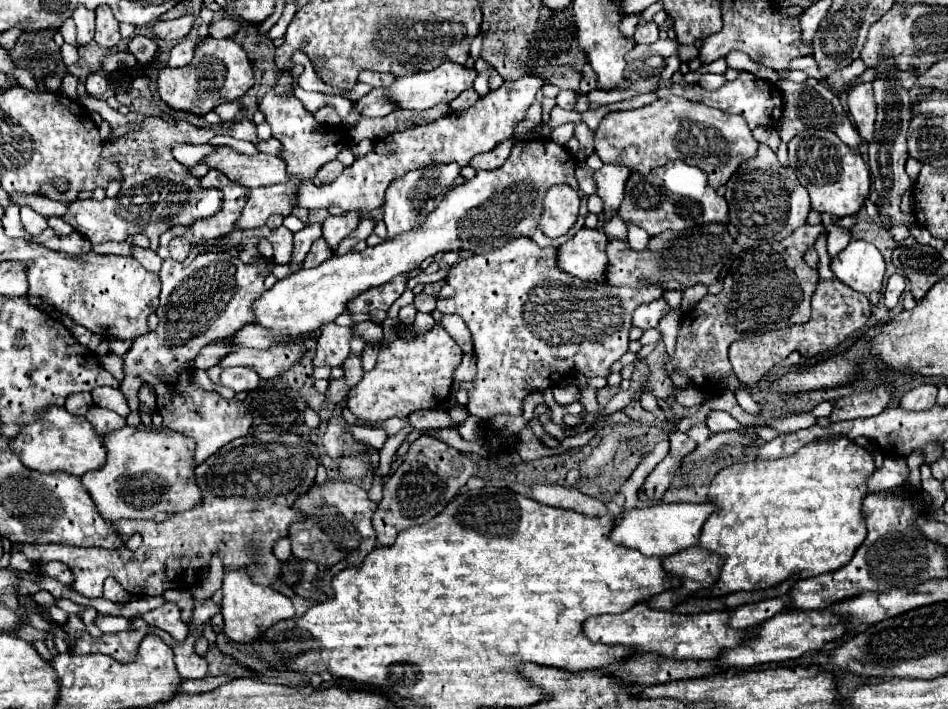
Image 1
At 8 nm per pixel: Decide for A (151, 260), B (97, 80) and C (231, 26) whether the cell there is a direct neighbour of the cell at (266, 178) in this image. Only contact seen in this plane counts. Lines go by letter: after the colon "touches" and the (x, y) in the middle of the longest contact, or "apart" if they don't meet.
A: apart
B: apart
C: apart

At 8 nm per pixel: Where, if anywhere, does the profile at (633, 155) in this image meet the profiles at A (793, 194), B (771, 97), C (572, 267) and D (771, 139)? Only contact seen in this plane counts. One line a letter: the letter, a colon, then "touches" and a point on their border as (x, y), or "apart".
A: touches (743, 161)
B: touches (709, 106)
C: apart
D: touches (755, 137)

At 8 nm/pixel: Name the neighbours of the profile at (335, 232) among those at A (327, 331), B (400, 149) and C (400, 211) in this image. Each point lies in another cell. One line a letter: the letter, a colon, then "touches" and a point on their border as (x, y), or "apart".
A: apart
B: touches (354, 210)
C: apart

